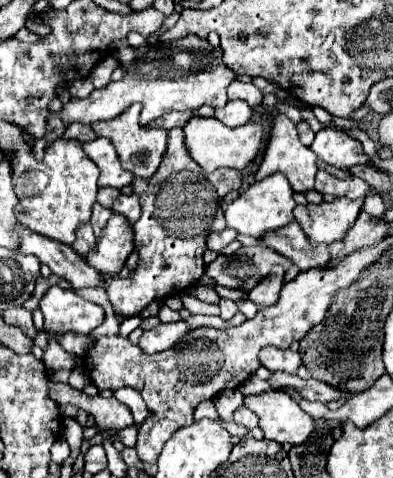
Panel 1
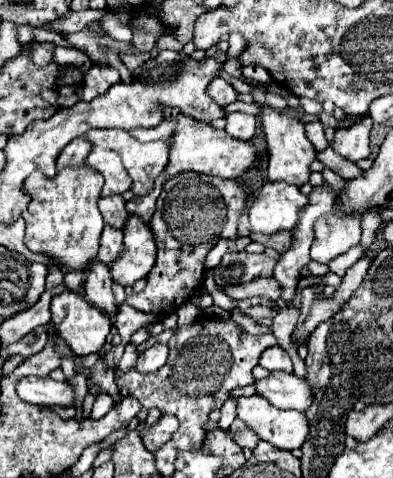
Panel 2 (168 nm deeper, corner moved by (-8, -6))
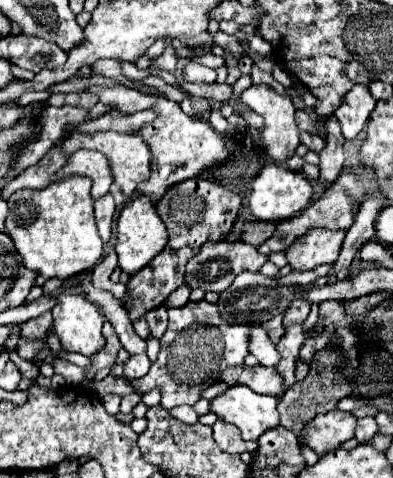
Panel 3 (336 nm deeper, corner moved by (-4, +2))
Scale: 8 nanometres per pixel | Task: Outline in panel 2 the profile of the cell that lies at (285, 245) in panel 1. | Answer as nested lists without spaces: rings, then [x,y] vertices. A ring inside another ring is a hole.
[[[276,232],[276,234],[250,234],[254,242],[260,242],[264,248],[274,248],[278,254],[284,254],[290,244],[292,244],[292,234],[290,232]]]

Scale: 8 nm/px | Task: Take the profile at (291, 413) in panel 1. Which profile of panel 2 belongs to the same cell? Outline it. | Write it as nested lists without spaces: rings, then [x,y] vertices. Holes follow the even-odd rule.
[[[258,394],[238,398],[236,414],[260,436],[260,440],[280,450],[296,450],[302,446],[304,436],[308,436],[308,420],[304,420],[302,412],[280,410]]]

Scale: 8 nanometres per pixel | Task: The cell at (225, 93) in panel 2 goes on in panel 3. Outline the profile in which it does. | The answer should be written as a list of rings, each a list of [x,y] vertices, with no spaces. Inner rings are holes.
[[[190,62],[184,68],[184,80],[186,82],[198,82],[198,84],[214,84],[216,82],[216,70],[206,68],[202,64]]]

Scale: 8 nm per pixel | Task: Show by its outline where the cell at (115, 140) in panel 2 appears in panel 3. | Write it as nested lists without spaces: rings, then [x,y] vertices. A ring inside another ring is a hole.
[[[74,130],[72,134],[68,134],[64,138],[60,148],[64,148],[64,154],[74,154],[80,148],[100,150],[102,154],[106,154],[108,160],[110,160],[110,166],[112,166],[114,182],[122,188],[122,192],[126,196],[130,196],[136,190],[136,186],[142,184],[144,180],[148,180],[148,176],[150,176],[152,154],[150,154],[150,148],[140,134],[122,134],[122,132],[94,132],[94,134],[88,134],[88,132]]]

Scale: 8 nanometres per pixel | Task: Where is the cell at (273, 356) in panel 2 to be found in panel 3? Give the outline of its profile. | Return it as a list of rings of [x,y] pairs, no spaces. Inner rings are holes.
[[[260,326],[252,328],[250,354],[254,354],[262,366],[276,366],[280,362],[280,352],[276,350],[276,344],[270,340],[266,330]]]

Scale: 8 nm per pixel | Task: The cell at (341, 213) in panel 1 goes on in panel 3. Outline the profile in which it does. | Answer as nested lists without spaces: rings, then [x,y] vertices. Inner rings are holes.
[[[312,228],[286,250],[288,264],[300,272],[312,270],[318,264],[334,264],[344,236],[346,230]]]

